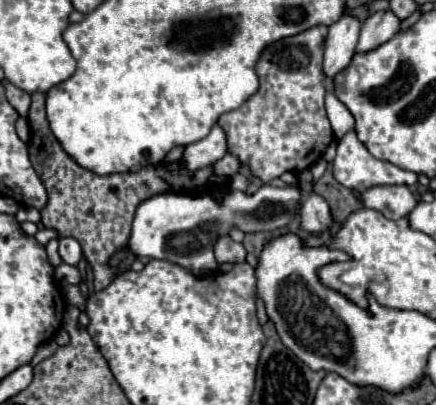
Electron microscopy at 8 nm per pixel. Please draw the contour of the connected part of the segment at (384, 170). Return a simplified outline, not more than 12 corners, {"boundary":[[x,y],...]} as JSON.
{"boundary":[[350,130],[334,178],[358,192],[414,186],[418,174],[374,158]]}

